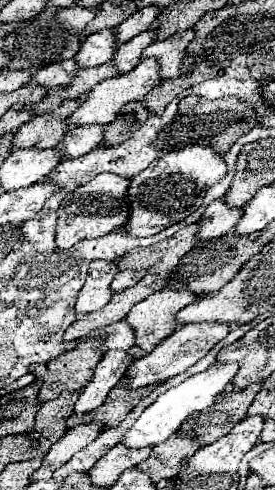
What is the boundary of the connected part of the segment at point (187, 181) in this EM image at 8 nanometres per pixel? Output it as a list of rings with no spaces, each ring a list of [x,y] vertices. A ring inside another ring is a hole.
[[[206,145],[184,147],[180,151],[166,153],[164,159],[156,159],[150,169],[136,175],[130,183],[130,223],[124,231],[128,235],[156,235],[162,229],[180,223],[184,217],[200,209],[206,191],[216,185],[228,173],[224,157]]]

